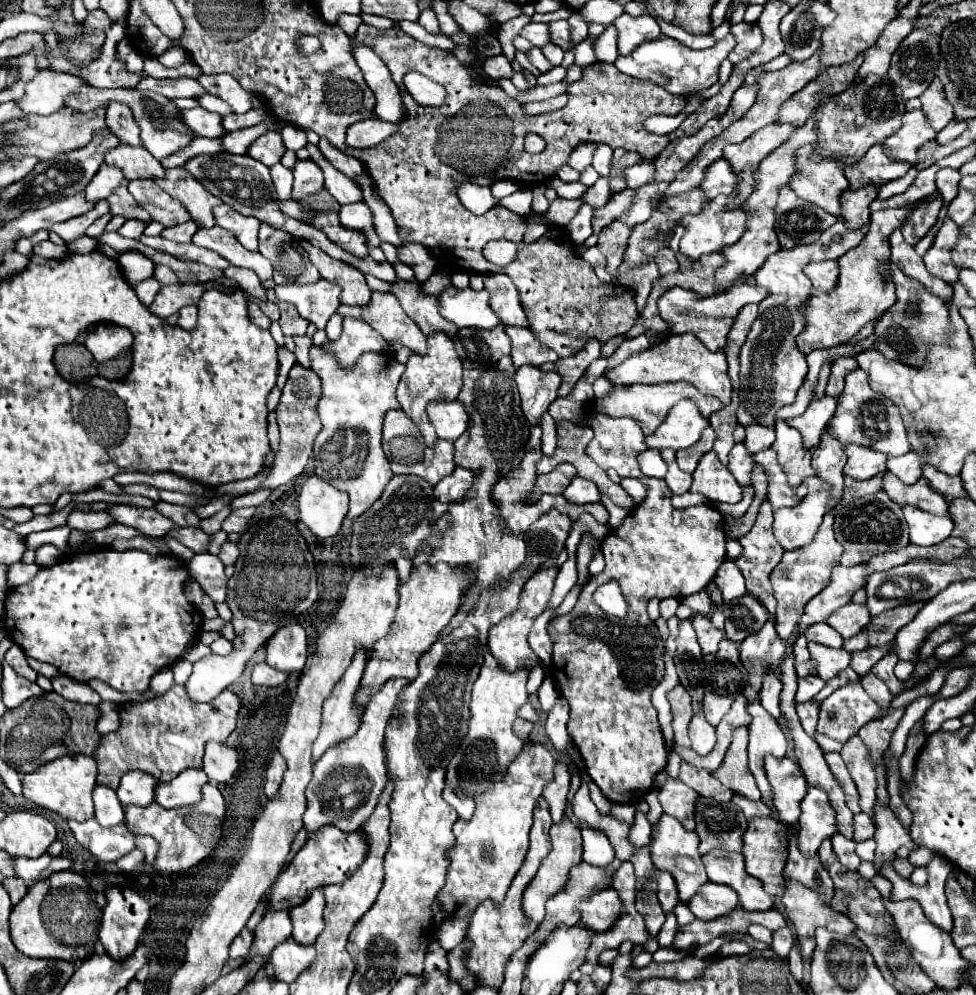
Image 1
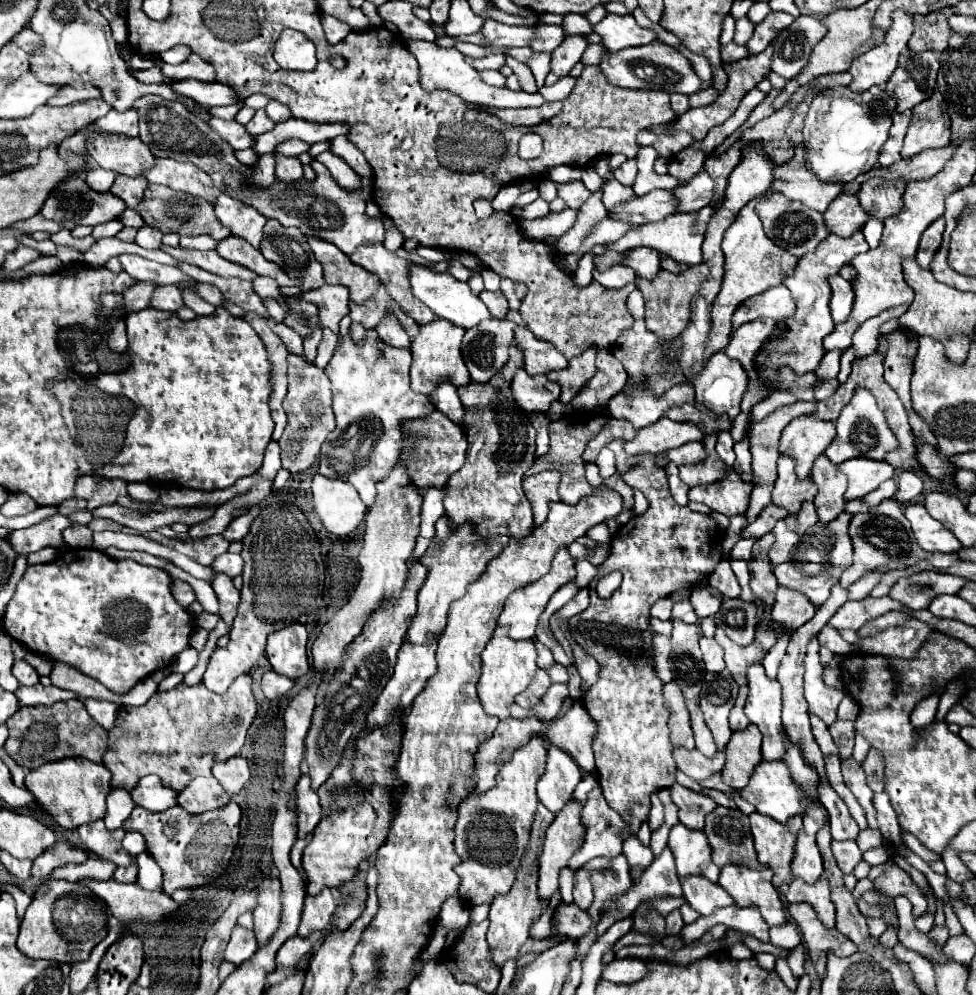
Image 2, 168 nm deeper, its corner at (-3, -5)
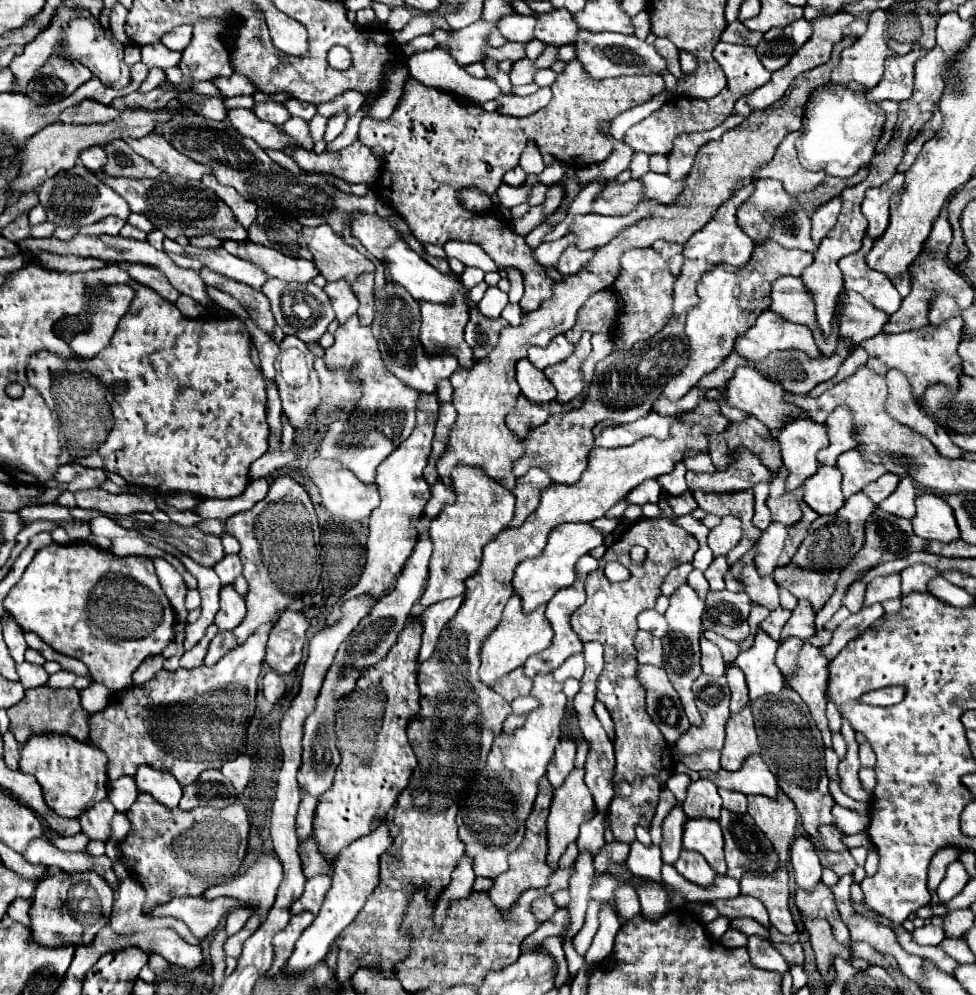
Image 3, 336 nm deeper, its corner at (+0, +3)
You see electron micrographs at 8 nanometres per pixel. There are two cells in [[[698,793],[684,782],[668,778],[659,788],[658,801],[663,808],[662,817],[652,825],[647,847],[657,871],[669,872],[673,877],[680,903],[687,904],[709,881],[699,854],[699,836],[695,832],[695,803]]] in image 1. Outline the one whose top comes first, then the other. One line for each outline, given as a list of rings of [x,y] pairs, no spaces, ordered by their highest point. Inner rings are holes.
[[[668,778],[659,788],[658,801],[663,813],[673,816],[688,831],[695,831],[695,803],[698,793],[684,782]]]
[[[662,813],[662,817],[652,825],[651,837],[647,845],[650,848],[652,863],[657,871],[671,874],[677,887],[680,903],[683,904],[687,904],[698,893],[701,886],[709,881],[699,854],[699,842],[699,836],[695,831],[685,830],[682,824],[669,814]]]

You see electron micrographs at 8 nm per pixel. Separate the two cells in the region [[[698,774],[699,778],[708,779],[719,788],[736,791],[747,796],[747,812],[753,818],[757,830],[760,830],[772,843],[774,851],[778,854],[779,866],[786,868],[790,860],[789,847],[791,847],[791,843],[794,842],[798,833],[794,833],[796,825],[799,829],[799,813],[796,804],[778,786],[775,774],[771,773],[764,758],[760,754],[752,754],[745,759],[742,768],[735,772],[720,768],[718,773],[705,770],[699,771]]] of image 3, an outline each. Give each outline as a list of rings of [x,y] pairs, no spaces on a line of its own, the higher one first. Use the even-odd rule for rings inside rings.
[[[752,754],[745,759],[742,768],[729,772],[722,768],[718,773],[708,770],[699,771],[699,778],[712,781],[719,788],[736,791],[744,796],[764,796],[776,800],[781,791],[775,774],[760,754]]]
[[[779,792],[776,800],[764,796],[747,796],[747,812],[753,818],[757,830],[770,840],[778,854],[779,866],[788,865],[789,847],[794,842],[799,829],[799,813],[790,797]]]

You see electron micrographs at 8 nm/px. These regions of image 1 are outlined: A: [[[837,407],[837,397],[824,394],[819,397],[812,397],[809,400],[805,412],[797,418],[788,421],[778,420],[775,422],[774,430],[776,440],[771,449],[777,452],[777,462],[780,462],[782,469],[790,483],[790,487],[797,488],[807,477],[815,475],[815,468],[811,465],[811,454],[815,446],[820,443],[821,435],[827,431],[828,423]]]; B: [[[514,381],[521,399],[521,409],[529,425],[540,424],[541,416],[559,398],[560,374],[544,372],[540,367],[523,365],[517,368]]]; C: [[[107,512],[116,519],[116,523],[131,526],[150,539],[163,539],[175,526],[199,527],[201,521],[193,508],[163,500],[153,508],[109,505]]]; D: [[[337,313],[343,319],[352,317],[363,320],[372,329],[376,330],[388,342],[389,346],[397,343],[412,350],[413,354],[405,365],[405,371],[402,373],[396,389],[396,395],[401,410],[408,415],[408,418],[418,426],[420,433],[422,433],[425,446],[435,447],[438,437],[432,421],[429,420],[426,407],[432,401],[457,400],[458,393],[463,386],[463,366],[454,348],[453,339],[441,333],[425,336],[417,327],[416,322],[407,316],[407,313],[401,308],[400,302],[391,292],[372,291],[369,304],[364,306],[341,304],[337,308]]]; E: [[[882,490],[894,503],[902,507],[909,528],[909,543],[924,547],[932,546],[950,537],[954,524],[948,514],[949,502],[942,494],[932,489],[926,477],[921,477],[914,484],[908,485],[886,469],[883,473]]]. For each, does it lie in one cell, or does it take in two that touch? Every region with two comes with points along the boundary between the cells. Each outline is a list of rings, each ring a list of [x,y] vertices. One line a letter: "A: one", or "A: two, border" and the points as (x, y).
A: two, border (786, 423), (789, 423), (799, 432), (803, 445), (812, 449)
B: one
C: two, border (153, 508), (169, 517), (175, 525)
D: two, border (427, 336), (424, 354), (413, 353)
E: two, border (902, 507), (912, 504), (930, 513), (948, 516)

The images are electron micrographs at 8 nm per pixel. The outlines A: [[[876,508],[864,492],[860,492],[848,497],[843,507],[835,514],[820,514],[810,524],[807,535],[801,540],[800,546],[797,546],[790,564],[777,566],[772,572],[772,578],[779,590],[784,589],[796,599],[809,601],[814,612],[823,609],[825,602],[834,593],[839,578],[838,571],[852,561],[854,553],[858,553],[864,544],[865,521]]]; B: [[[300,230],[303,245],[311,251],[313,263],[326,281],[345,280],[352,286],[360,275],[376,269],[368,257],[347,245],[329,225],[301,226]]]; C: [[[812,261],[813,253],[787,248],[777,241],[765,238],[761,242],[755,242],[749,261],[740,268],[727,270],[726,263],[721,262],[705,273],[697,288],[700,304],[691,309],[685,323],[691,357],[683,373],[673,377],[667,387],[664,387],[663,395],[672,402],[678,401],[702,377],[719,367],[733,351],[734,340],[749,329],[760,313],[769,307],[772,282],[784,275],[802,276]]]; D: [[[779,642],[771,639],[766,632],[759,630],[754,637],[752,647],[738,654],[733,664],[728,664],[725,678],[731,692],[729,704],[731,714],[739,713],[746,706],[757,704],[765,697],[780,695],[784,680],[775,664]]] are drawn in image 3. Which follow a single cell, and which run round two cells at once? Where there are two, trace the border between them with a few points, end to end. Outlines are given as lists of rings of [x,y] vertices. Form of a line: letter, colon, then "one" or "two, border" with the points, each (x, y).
A: two, border (791, 561), (793, 565), (799, 568), (813, 571), (834, 568), (837, 571)
B: one
C: one
D: two, border (733, 664), (743, 672), (747, 686), (748, 702), (750, 704)

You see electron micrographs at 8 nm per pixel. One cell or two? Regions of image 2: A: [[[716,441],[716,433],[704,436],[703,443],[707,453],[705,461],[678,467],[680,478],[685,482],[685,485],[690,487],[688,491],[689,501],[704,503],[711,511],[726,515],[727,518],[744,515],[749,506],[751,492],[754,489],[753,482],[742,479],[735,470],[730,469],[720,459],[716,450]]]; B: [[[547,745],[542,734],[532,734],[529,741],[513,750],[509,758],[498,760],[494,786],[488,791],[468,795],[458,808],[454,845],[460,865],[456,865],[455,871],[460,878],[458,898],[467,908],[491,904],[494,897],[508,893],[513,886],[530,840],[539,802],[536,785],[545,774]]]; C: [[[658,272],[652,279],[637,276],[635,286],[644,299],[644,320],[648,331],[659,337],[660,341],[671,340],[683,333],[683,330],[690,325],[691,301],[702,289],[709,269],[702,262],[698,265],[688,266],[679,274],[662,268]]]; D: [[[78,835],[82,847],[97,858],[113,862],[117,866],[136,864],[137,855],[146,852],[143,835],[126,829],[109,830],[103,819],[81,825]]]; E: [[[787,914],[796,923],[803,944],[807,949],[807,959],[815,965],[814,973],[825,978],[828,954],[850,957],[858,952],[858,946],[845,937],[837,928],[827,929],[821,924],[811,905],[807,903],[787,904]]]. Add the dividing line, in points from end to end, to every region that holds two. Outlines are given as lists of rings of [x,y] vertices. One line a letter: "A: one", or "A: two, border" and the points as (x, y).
A: two, border (730, 469), (715, 481), (711, 481), (708, 484), (698, 484), (690, 488)
B: one
C: one
D: two, border (126, 830), (120, 844), (135, 858)
E: one

